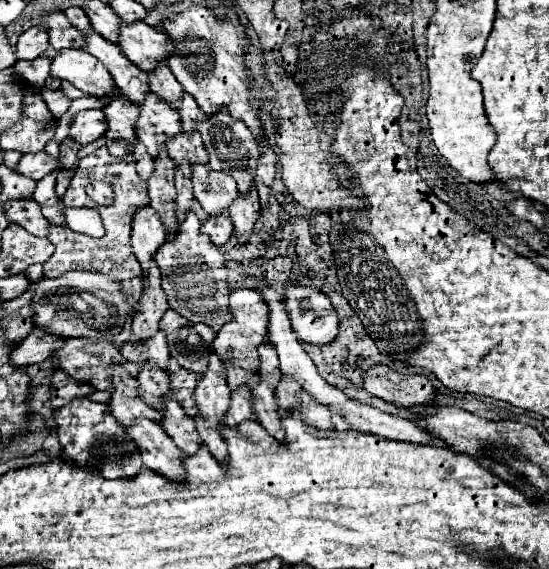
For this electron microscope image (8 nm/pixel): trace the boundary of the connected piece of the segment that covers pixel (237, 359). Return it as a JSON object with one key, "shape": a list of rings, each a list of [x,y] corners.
{"shape":[[[232,290],[230,312],[234,314],[234,320],[224,324],[222,332],[218,332],[212,350],[226,366],[240,366],[244,370],[258,374],[260,368],[258,346],[268,342],[268,306],[264,304],[264,296],[256,290]]]}

